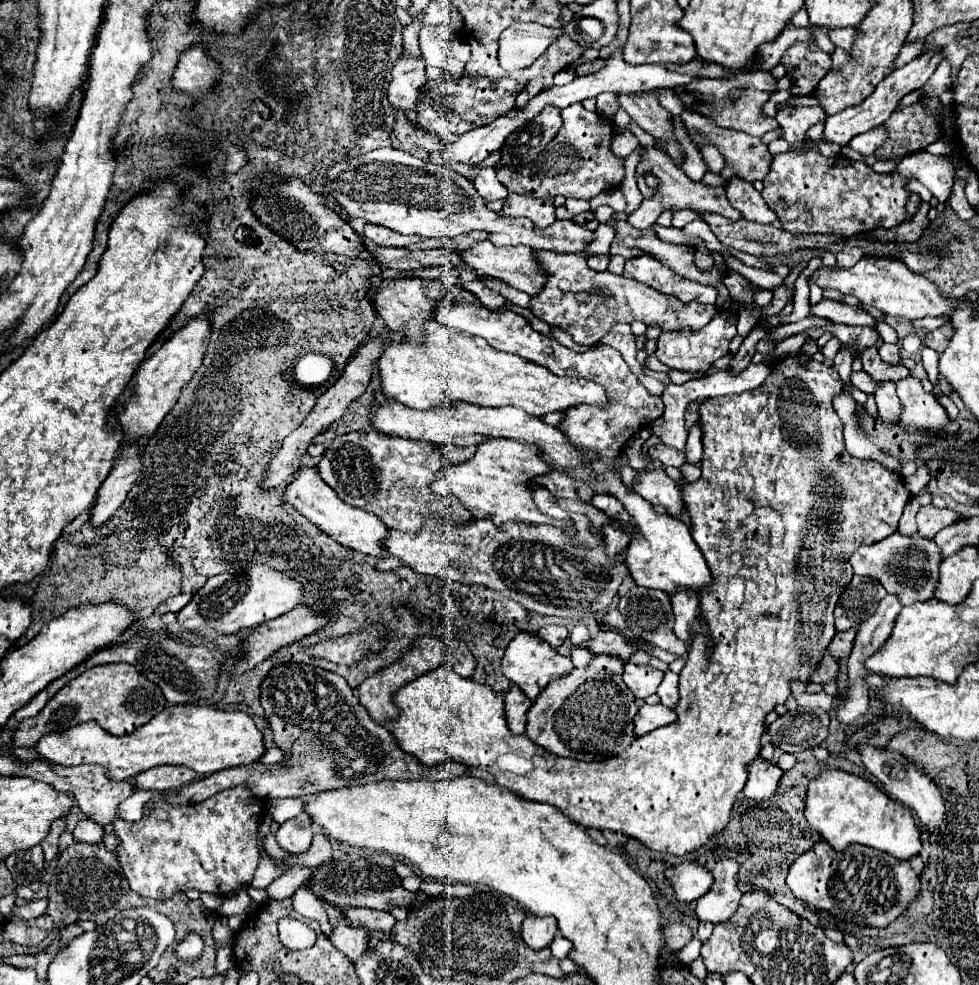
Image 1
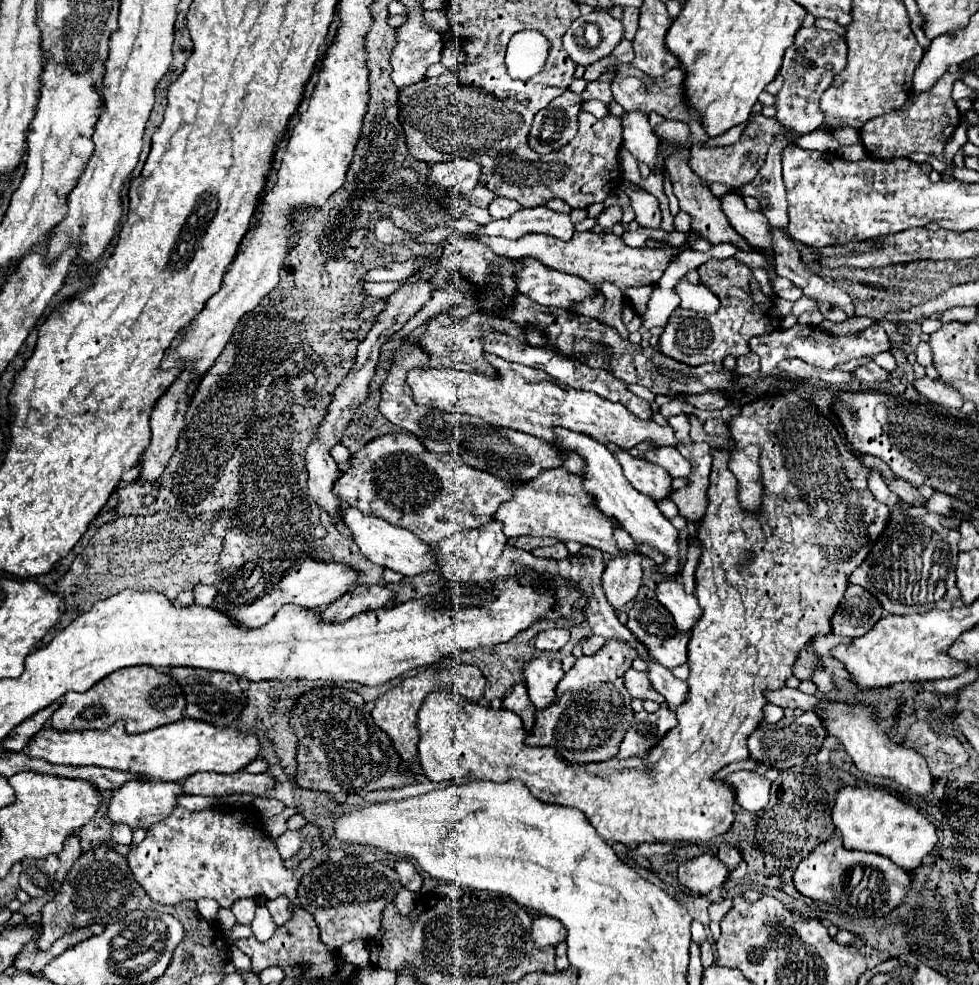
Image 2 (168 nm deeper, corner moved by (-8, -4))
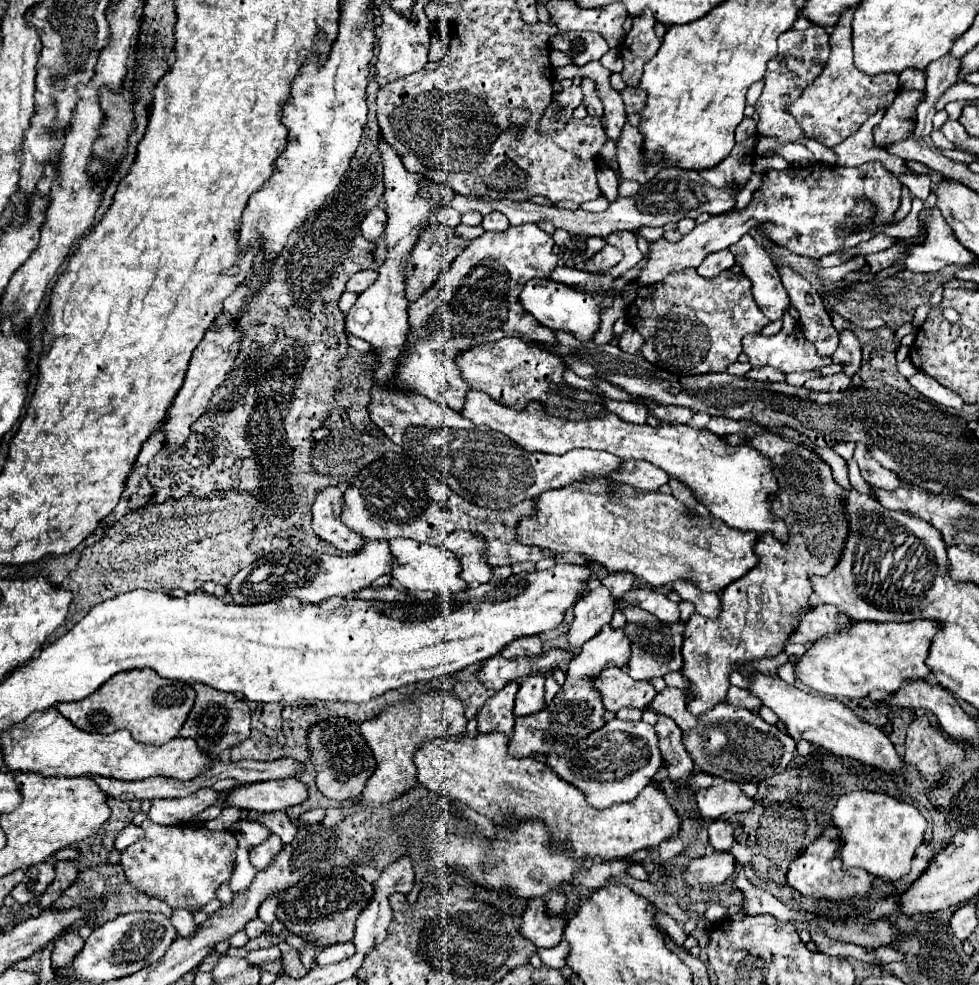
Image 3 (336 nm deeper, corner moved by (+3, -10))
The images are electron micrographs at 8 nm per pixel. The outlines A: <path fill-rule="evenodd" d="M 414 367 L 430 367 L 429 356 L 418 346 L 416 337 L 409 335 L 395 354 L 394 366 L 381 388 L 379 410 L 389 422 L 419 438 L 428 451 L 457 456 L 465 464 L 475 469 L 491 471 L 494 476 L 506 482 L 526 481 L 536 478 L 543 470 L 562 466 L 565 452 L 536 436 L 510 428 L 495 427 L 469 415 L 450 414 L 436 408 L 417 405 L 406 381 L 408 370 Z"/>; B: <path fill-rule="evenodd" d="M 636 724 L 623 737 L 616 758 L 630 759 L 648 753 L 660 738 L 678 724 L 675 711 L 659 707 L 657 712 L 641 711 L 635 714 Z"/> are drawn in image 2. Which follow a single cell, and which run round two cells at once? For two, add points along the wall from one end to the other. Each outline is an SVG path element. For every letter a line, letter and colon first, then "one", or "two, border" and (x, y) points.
A: one
B: one

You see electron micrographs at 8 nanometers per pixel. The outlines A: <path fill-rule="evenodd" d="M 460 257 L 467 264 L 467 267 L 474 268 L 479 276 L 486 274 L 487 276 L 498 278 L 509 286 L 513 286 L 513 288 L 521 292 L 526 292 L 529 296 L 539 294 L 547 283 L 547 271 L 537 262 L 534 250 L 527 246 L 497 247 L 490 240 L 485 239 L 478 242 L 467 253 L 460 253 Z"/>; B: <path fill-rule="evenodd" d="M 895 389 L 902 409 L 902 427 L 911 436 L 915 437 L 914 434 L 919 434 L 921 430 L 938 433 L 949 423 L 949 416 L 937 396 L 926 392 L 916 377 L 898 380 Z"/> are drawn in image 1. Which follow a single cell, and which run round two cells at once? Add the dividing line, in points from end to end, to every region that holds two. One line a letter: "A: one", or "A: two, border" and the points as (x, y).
A: one
B: one

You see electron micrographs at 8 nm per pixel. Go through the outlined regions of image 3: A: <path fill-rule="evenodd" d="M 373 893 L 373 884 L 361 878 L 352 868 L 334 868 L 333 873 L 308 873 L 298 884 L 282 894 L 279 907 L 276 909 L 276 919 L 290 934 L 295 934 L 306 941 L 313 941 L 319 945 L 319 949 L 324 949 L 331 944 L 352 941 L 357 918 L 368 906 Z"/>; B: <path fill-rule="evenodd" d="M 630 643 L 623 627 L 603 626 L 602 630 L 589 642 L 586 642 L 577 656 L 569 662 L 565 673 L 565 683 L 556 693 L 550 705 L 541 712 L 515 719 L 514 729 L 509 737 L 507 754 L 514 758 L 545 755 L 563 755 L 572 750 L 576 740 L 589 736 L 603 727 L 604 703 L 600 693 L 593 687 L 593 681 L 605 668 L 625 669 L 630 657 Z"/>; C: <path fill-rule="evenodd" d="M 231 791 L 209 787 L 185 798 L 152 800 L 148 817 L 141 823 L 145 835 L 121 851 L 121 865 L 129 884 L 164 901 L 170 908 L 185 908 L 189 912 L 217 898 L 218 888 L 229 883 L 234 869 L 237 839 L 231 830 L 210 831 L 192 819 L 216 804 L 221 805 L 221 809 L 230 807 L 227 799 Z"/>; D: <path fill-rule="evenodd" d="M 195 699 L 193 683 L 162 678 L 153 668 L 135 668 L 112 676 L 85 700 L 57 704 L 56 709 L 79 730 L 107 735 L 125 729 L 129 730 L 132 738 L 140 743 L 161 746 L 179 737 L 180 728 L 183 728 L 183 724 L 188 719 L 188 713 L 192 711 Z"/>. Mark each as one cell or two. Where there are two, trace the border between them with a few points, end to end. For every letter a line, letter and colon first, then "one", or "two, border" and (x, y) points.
A: one
B: one
C: two, border (147, 818), (161, 824), (191, 822)
D: one

